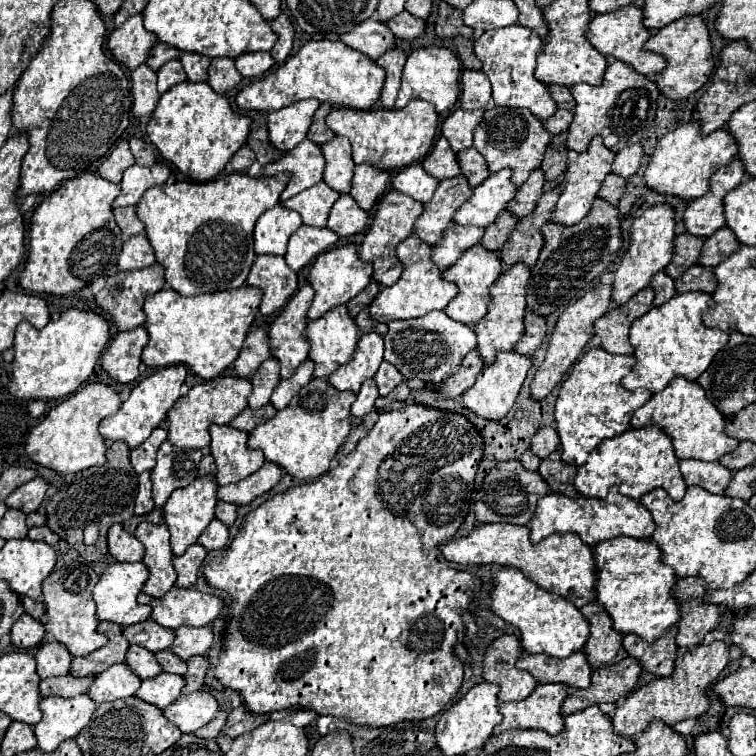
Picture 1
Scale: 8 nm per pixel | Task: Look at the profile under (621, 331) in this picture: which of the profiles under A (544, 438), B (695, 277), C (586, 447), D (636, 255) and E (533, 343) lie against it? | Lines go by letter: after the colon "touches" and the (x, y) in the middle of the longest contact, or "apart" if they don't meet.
A: apart
B: apart
C: touches (614, 352)
D: touches (631, 296)
E: apart

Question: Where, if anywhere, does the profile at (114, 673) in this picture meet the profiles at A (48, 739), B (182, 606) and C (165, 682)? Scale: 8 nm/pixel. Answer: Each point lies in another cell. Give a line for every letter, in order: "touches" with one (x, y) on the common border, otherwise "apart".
A: touches (91, 698)
B: apart
C: touches (138, 688)

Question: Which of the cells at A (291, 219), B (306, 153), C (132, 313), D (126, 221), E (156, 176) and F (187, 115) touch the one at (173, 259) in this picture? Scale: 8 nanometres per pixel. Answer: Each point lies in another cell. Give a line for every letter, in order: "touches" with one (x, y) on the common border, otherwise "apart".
A: touches (254, 227)
B: touches (277, 174)
C: touches (163, 272)
D: touches (140, 219)
E: touches (147, 190)
F: touches (204, 180)

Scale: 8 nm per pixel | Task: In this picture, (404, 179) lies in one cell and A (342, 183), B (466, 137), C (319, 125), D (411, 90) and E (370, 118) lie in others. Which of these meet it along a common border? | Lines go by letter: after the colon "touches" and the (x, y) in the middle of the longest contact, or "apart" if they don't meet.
A: apart
B: apart
C: apart
D: apart
E: touches (407, 166)

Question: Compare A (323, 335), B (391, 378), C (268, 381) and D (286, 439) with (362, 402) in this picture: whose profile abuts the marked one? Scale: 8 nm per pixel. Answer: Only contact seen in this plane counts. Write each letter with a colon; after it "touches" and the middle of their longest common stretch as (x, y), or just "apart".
A: apart
B: touches (377, 386)
C: apart
D: touches (352, 404)

